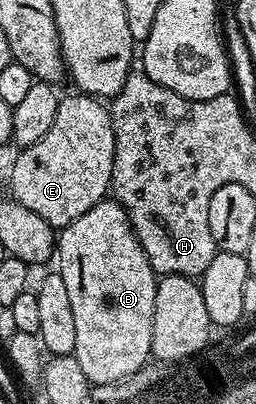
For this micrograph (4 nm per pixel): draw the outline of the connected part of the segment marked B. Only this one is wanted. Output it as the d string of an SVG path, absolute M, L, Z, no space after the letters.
M114 199L99 201L81 219L73 219L57 233L57 272L65 279L73 306L77 343L73 356L81 363L92 386L113 384L133 375L152 360L153 303L157 299L157 274L149 263L126 211Z

